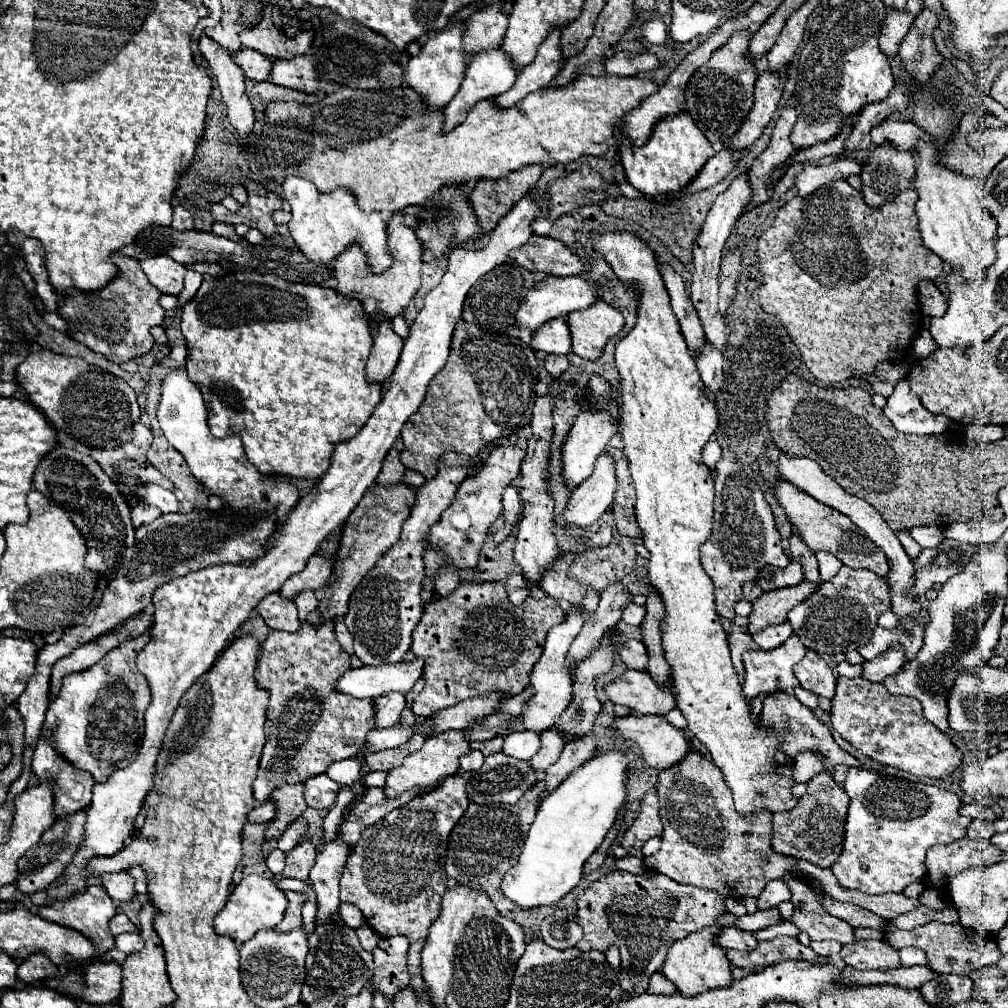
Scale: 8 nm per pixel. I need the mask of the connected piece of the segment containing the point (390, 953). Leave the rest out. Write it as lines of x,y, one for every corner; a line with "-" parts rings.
388,937
380,939
374,955
374,977
372,987
380,991
388,1001
400,991
410,985
410,975
406,969
406,951
408,939
406,937

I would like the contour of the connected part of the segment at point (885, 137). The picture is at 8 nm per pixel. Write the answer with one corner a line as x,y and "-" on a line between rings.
880,121
876,125
876,129
872,129
872,143
876,145
882,145
886,141
898,145
900,149
914,149
916,141
918,139
924,139
924,141
930,141
930,137
920,129
916,127
912,121

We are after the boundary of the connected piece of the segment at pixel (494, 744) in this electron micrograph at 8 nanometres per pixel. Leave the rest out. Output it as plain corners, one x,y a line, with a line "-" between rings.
496,735
494,739
484,741
484,743
470,743
470,747
472,747
472,749
480,749
484,755
490,755
490,753
500,751
500,749
502,749
502,743
504,743
502,735

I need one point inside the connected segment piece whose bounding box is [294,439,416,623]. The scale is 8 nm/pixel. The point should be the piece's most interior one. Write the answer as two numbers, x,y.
373,527

